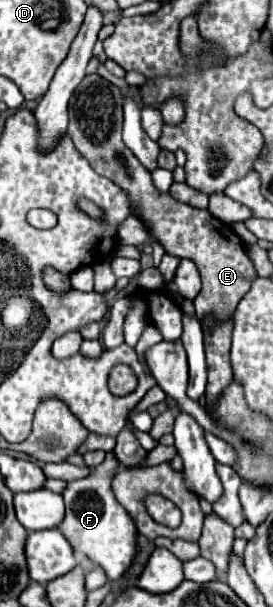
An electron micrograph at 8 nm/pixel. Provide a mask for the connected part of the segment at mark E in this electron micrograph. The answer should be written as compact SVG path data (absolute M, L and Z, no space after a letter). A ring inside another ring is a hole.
M87 74L83 82L75 88L69 100L69 136L75 148L89 160L91 168L113 180L119 188L127 190L131 202L135 204L135 216L147 222L151 228L151 238L159 240L167 254L177 258L189 258L197 264L203 280L203 288L193 300L196 317L217 316L227 320L235 310L239 300L247 294L253 280L257 278L255 266L247 254L243 240L233 232L233 228L217 220L209 210L199 210L181 202L175 202L169 194L161 194L153 182L151 172L135 158L135 154L123 144L123 96L117 86L101 78L99 74Z

